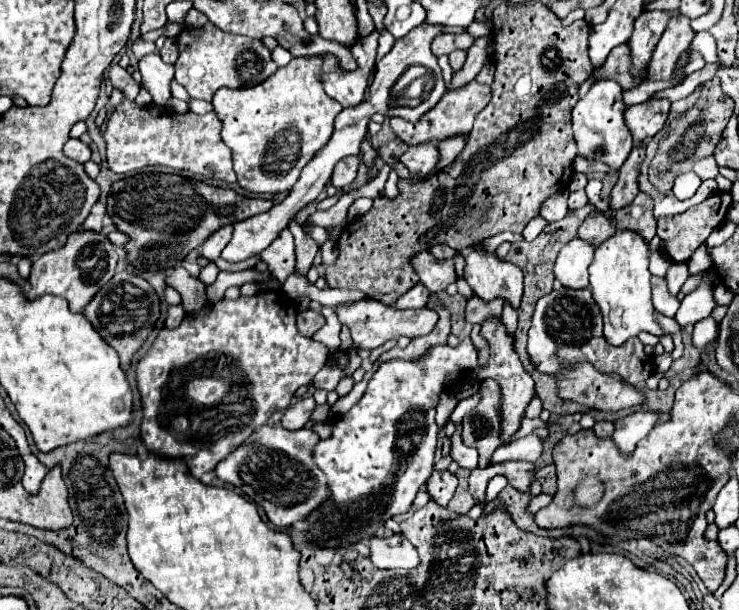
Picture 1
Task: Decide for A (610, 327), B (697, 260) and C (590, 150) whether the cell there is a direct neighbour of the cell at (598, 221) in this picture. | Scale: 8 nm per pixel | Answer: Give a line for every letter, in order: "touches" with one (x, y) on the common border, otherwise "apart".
A: touches (606, 239)
B: apart
C: apart

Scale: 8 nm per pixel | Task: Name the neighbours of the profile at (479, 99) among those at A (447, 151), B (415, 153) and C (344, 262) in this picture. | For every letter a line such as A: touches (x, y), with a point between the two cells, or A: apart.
A: touches (450, 137)
B: touches (422, 144)
C: touches (481, 110)

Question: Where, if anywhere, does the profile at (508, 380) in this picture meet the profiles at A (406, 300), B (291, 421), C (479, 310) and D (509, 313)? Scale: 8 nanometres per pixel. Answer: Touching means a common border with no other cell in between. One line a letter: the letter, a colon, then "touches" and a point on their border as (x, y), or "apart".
A: apart
B: apart
C: touches (490, 319)
D: touches (505, 329)

